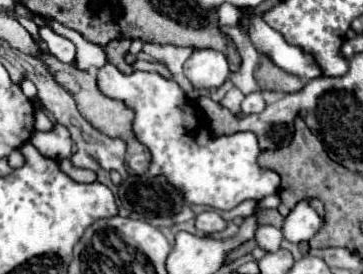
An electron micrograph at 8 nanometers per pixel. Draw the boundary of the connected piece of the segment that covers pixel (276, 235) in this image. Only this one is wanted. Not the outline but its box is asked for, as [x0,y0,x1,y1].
[255,226,283,252]

